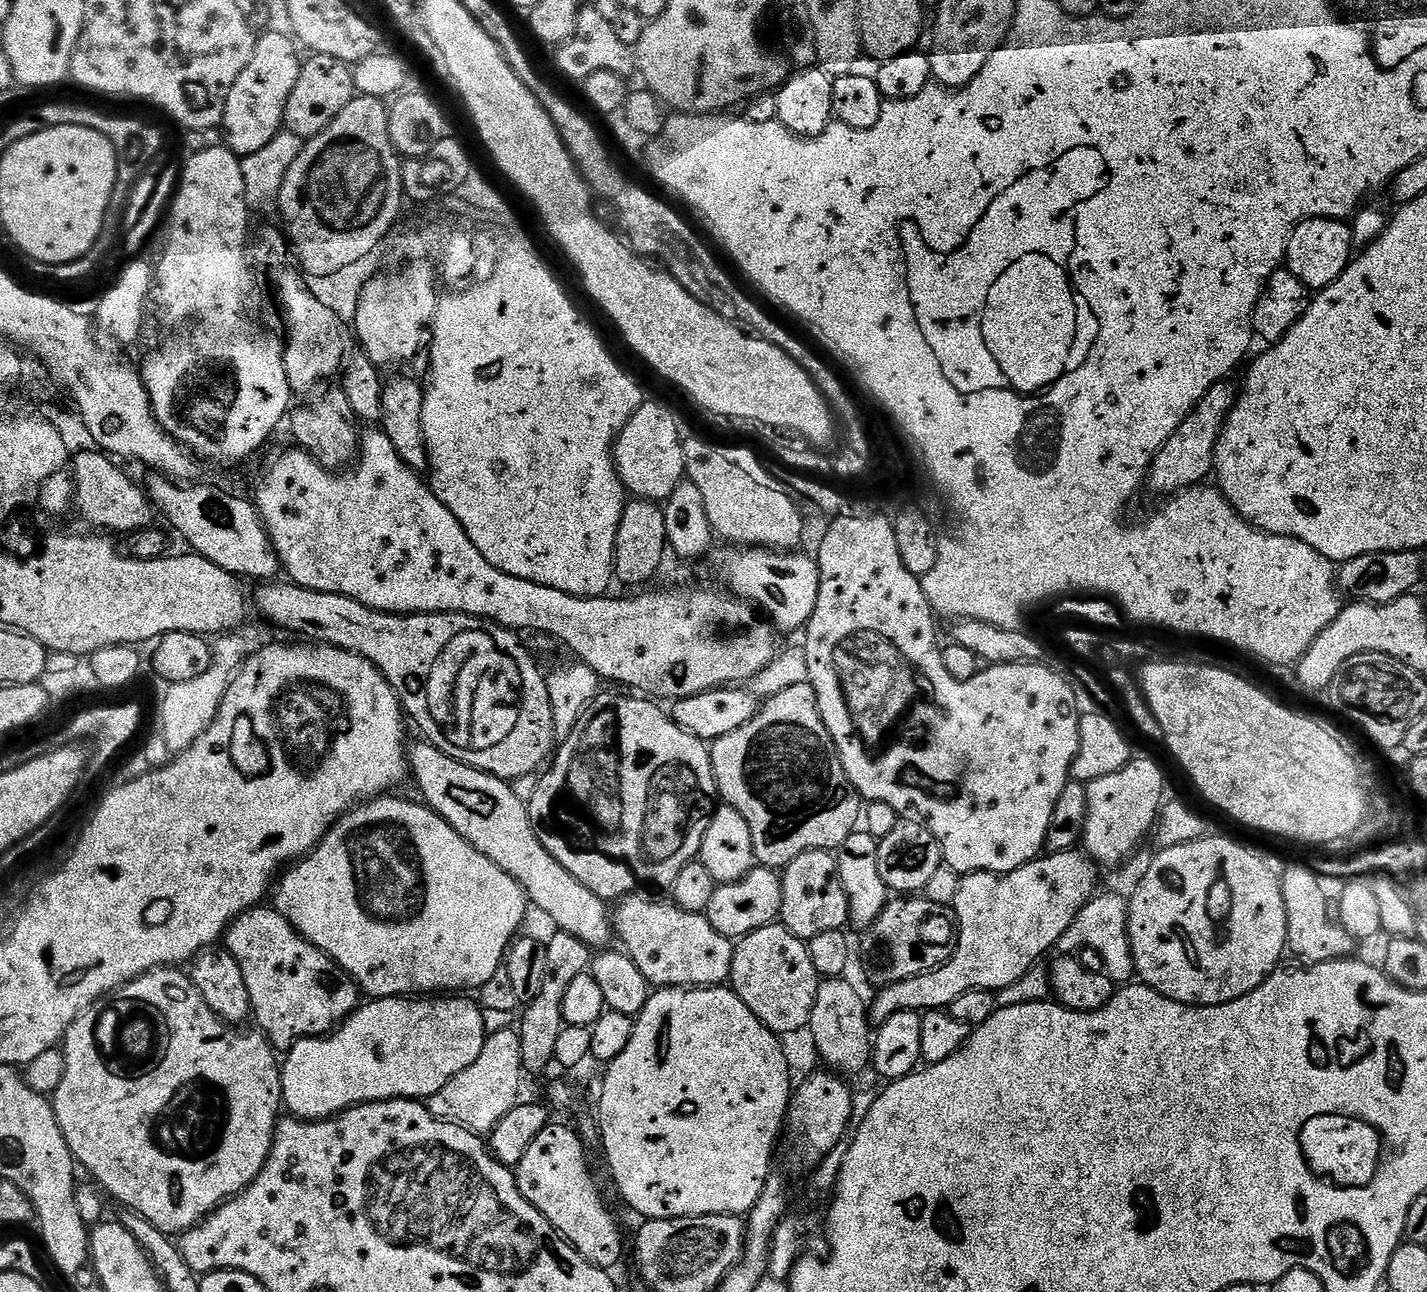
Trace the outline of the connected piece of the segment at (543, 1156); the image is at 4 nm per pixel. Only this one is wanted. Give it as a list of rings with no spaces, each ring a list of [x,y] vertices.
[[[549,1123],[532,1139],[530,1150],[522,1154],[522,1162],[516,1165],[516,1185],[526,1202],[556,1227],[575,1252],[582,1254],[595,1268],[612,1270],[624,1256],[624,1236],[596,1189],[584,1151],[586,1145],[579,1131],[564,1124]]]

